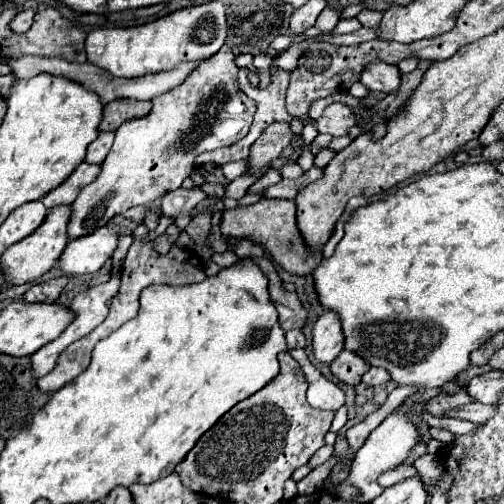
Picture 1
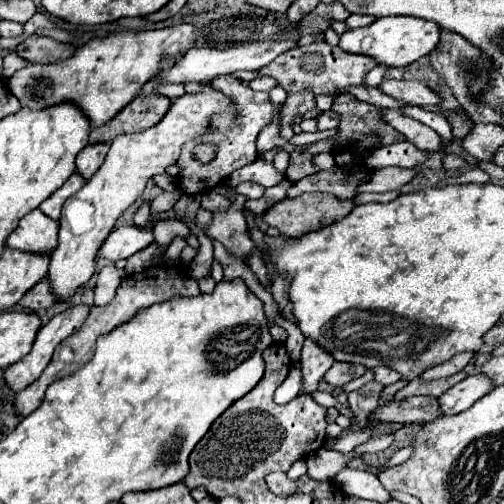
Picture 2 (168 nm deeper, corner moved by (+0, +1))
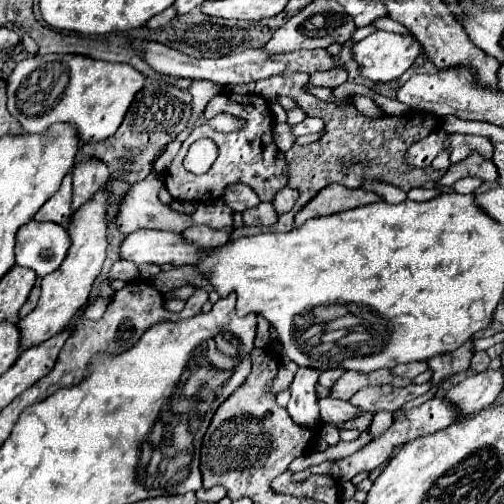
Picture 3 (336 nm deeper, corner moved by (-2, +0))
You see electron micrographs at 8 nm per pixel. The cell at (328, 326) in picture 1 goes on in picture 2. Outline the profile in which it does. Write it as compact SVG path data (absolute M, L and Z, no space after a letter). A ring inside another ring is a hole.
M306 338L300 364L302 364L302 374L304 374L304 390L310 394L316 390L326 370L334 364L334 358L326 350L320 350L320 346L312 342L312 338Z

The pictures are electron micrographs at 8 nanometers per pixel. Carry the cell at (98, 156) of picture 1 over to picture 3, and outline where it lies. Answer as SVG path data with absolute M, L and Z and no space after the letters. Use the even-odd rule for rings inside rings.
M86 159L78 163L72 171L72 213L70 217L84 205L88 203L100 187L106 185L108 181L108 167L104 163L98 163L94 159Z

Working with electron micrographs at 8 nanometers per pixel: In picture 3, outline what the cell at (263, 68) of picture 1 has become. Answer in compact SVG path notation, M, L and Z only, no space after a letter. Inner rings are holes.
M304 73L296 75L276 75L270 79L262 79L256 83L256 93L264 99L272 99L278 95L288 95L298 99L298 105L314 117L324 119L326 123L326 131L318 141L307 145L295 145L286 151L286 161L290 165L290 179L288 185L298 189L300 197L296 201L296 205L288 211L282 213L278 217L278 223L274 223L272 227L264 229L264 231L290 231L294 229L294 215L318 193L322 191L326 185L330 183L342 183L346 187L360 187L364 181L380 181L380 183L388 183L394 187L400 187L402 191L410 191L414 187L420 187L424 181L438 181L444 171L436 171L432 167L424 167L424 169L414 169L412 165L406 163L406 151L412 143L428 137L432 131L438 129L440 119L420 111L412 111L412 113L404 113L403 115L384 115L378 119L370 119L362 113L356 111L354 105L336 105L336 103L326 103L320 101L308 93L304 93L302 85L306 81Z

